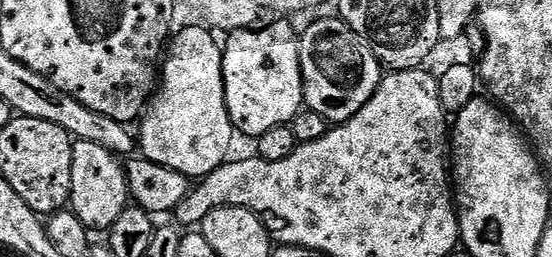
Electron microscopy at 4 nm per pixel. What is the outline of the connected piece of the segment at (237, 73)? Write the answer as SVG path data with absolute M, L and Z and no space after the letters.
M278 21L263 31L247 29L235 31L225 40L222 53L222 72L224 73L224 93L226 108L235 132L239 136L251 135L257 137L268 133L268 129L276 129L276 125L289 125L298 111L303 110L302 70L298 56L299 32L294 32L293 22Z

